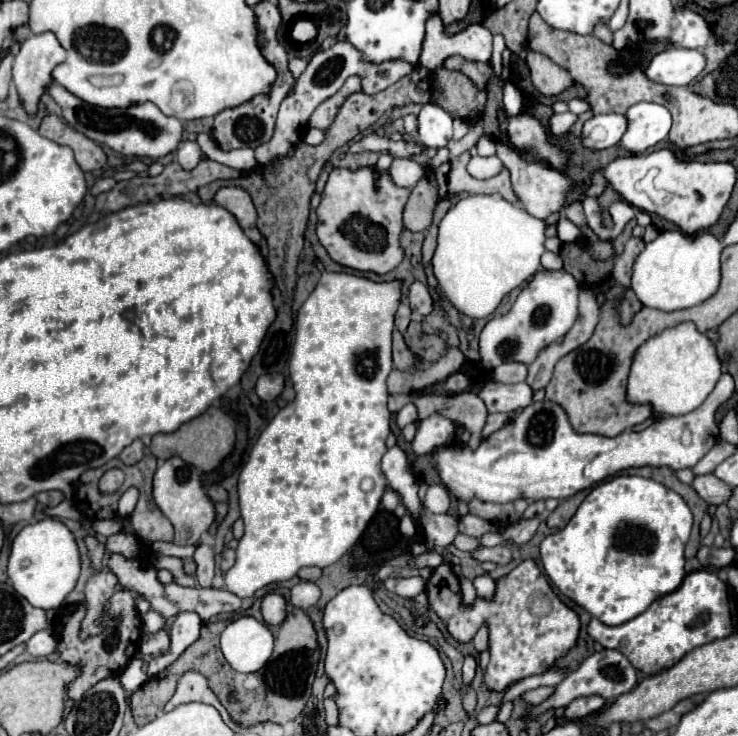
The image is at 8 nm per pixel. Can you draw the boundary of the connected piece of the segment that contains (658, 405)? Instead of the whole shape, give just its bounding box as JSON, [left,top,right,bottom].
[627,322,721,416]

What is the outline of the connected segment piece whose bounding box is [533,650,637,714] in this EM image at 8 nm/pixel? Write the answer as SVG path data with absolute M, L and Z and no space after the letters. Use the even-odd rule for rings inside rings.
M617 650L595 652L575 672L569 672L565 676L565 680L555 688L555 694L533 708L533 714L545 714L551 708L567 706L575 698L581 698L581 696L593 696L595 694L595 696L603 696L605 700L617 698L617 696L633 690L635 686L637 686L637 670L631 666L631 662L621 652L617 652Z

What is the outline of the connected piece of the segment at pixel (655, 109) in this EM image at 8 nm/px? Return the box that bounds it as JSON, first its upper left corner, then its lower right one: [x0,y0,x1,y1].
[619,102,671,154]

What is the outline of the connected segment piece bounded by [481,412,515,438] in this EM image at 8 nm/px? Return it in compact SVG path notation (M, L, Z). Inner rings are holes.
M509 412L509 414L487 414L487 422L485 422L485 428L481 430L481 436L489 436L493 432L497 432L499 428L503 428L515 414Z

